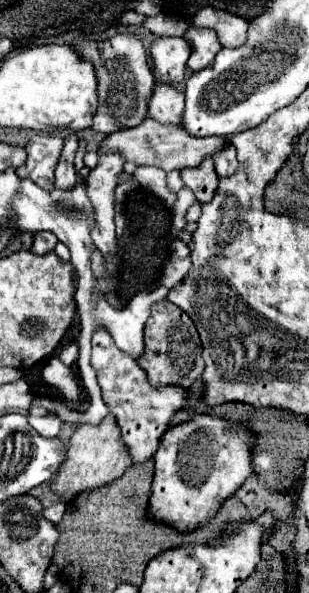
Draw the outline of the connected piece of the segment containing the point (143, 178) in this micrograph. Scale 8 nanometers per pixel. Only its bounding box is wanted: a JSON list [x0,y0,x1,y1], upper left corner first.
[134,167,176,207]

